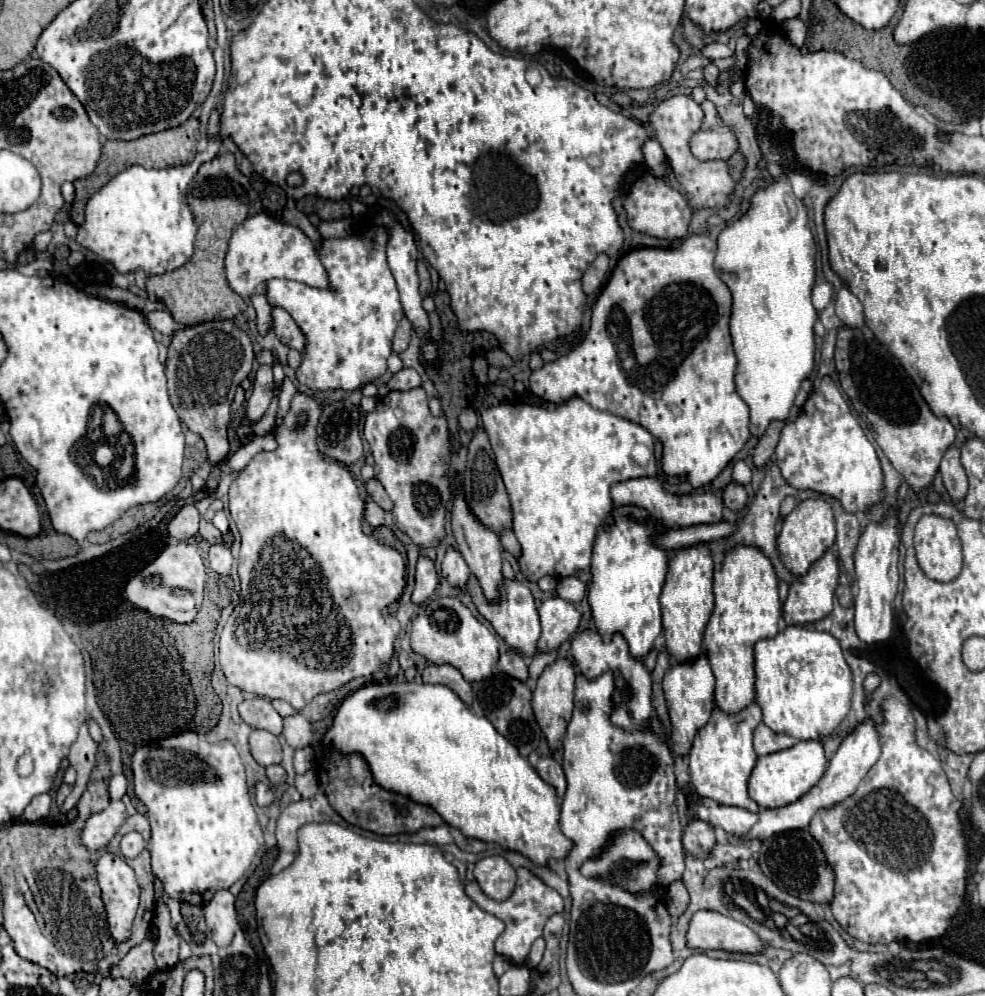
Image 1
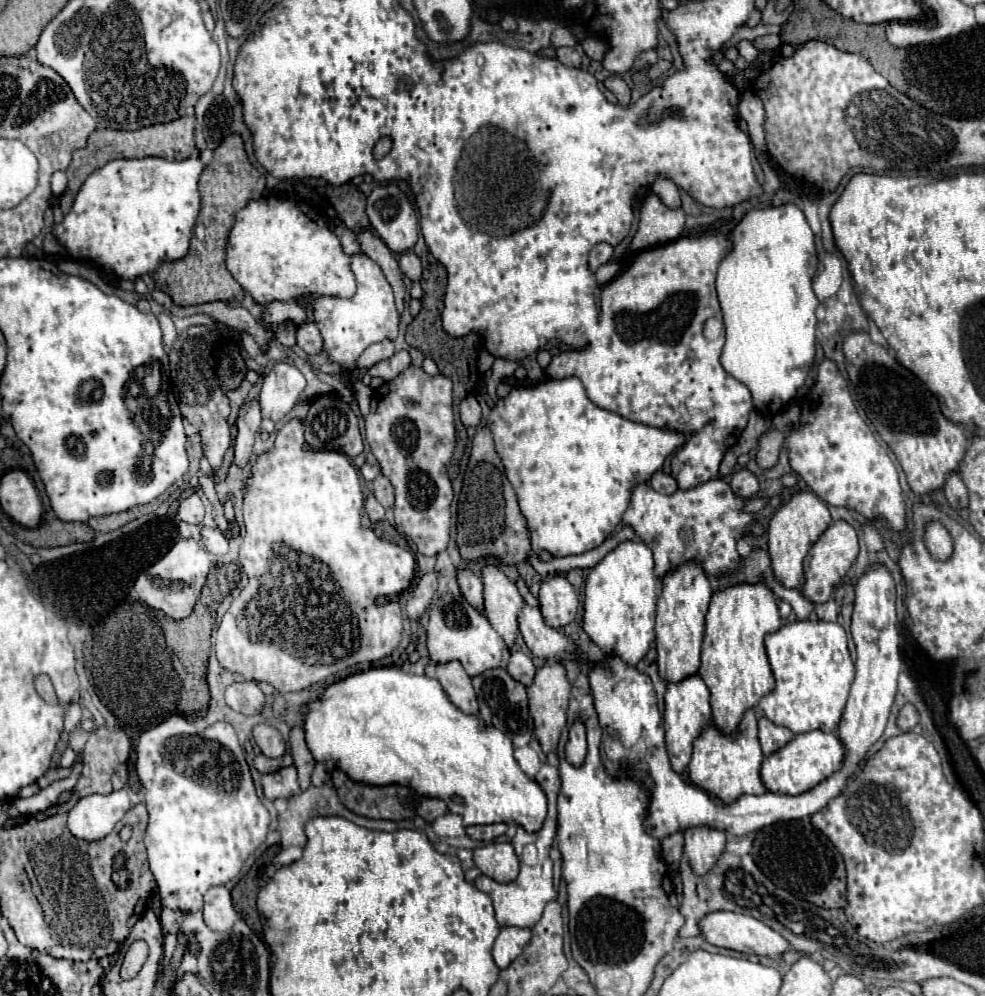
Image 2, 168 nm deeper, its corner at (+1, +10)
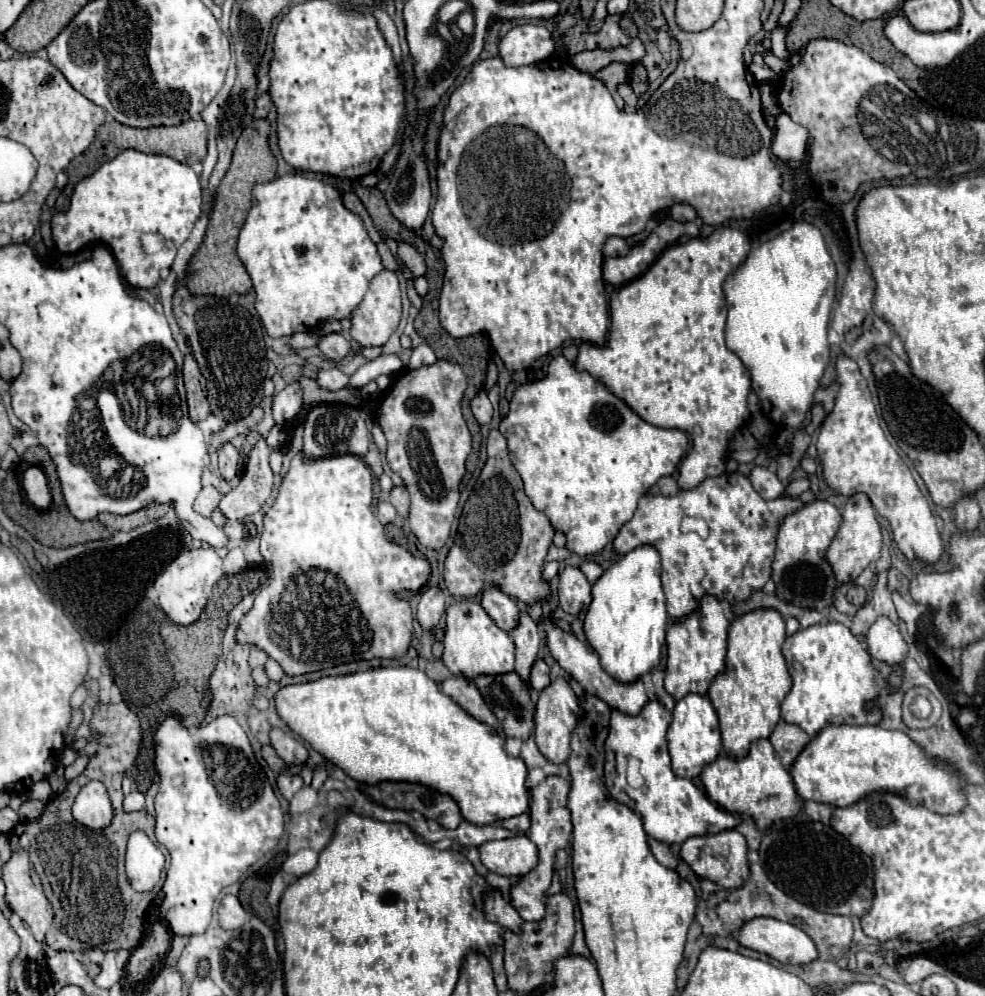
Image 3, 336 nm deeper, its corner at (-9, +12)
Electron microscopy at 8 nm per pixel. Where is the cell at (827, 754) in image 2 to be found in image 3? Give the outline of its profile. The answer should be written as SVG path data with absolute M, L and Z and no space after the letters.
M843 724L823 728L815 738L811 738L807 748L803 748L799 760L791 764L789 774L797 794L803 800L815 800L833 806L851 806L861 796L877 790L901 794L911 804L923 804L939 814L955 814L965 806L961 782L943 768L943 762L933 764L933 760L927 758L907 734L883 730L877 724Z

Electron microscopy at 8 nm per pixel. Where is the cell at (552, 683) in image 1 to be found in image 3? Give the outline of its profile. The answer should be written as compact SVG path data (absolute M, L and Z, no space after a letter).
M559 676L555 678L537 698L537 710L535 710L535 742L539 746L539 750L543 752L543 756L547 760L551 760L553 764L561 764L567 762L569 758L569 738L571 732L577 724L577 696L573 692L573 688L569 686L569 682Z

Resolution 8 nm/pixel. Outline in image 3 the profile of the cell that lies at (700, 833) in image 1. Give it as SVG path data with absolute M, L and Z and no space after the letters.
M723 830L723 832L711 834L711 836L689 838L681 846L681 858L693 868L693 872L699 878L713 880L715 884L725 886L725 888L739 888L743 884L743 880L747 878L749 868L747 868L745 854L747 854L747 842L737 830Z

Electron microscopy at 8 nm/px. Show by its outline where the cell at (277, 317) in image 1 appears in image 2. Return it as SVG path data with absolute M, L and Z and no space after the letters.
M307 322L297 328L297 346L305 354L321 354L323 352L323 338L319 328L313 322Z

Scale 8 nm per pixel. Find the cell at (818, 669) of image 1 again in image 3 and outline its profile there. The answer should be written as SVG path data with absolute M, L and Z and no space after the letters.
M827 622L827 624L813 624L811 628L797 630L793 636L787 636L783 642L783 656L789 668L789 674L793 678L793 688L785 696L781 704L781 716L789 724L797 724L803 728L811 738L829 724L879 724L881 710L875 708L871 712L865 710L865 702L877 700L881 686L877 684L877 670L871 664L871 656L867 650L859 644L859 640L853 636L853 632L839 624L839 622Z

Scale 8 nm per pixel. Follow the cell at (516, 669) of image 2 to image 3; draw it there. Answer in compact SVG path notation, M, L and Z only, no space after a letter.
M541 658L535 660L535 664L533 664L533 668L531 668L531 676L529 676L531 688L537 690L537 692L541 692L549 682L551 682L551 680L549 680L549 666L547 666Z

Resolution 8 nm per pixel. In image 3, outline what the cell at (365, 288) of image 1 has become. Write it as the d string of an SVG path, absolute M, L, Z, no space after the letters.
M391 270L379 272L379 276L375 276L375 280L371 280L369 290L367 290L365 298L361 300L361 304L351 312L349 320L351 320L351 338L359 346L363 346L363 348L383 346L401 322L401 286L399 286L397 274Z

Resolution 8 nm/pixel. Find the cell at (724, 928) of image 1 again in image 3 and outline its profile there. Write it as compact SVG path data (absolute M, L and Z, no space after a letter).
M775 918L747 920L737 932L737 942L783 964L807 964L817 958L813 940L801 928Z

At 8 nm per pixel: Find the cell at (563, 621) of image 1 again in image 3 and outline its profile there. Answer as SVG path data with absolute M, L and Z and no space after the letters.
M567 566L559 574L559 586L557 586L559 606L567 614L581 614L591 604L591 584L583 576L579 568Z

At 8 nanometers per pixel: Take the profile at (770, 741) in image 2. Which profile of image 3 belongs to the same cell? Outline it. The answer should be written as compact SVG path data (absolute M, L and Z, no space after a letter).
M779 720L769 736L769 742L773 744L777 754L781 756L781 762L785 768L791 768L793 760L797 758L797 754L805 748L805 744L809 740L811 738L799 726L787 724L785 720Z

